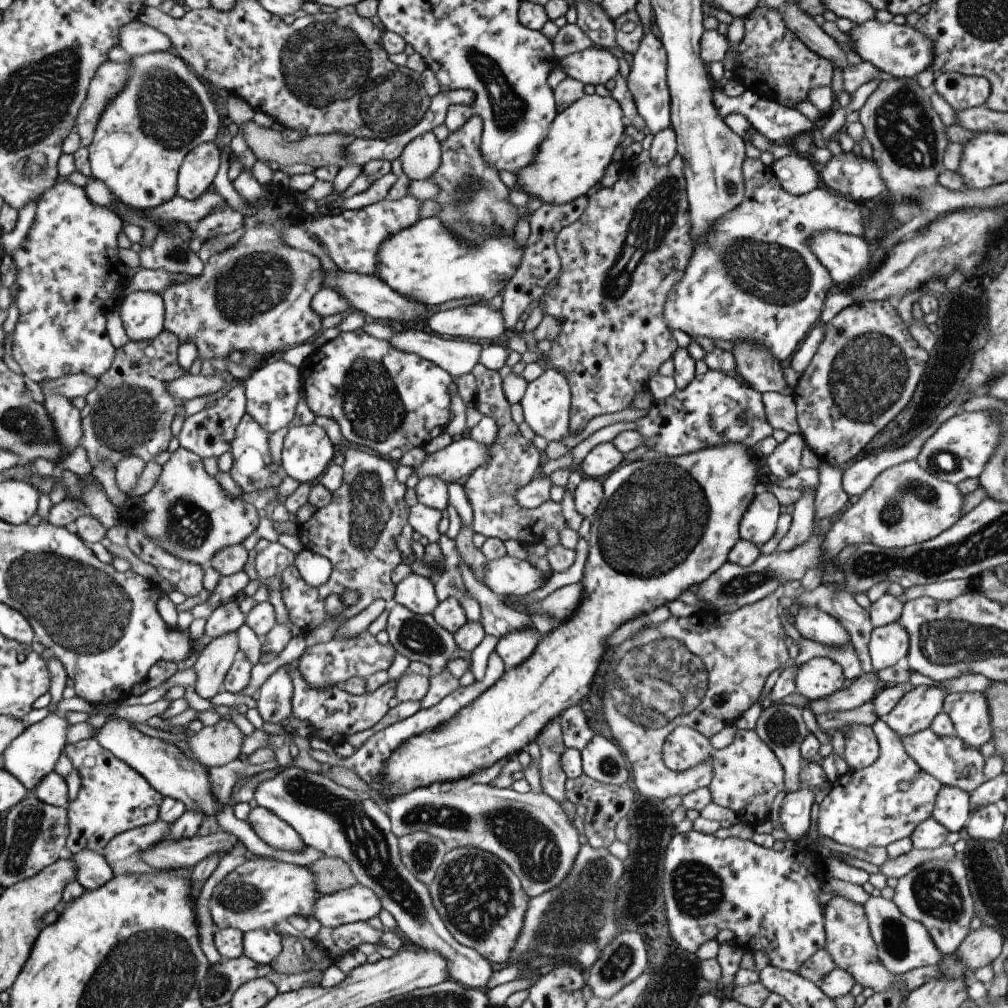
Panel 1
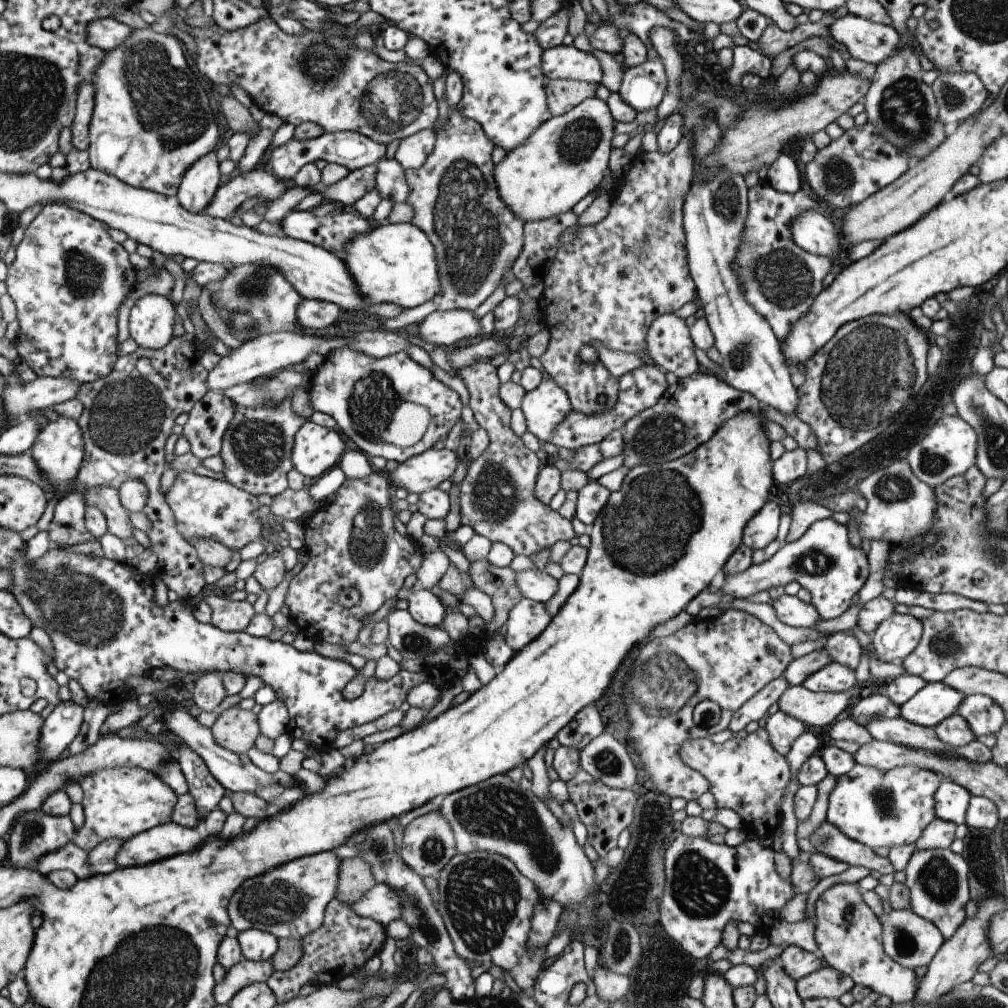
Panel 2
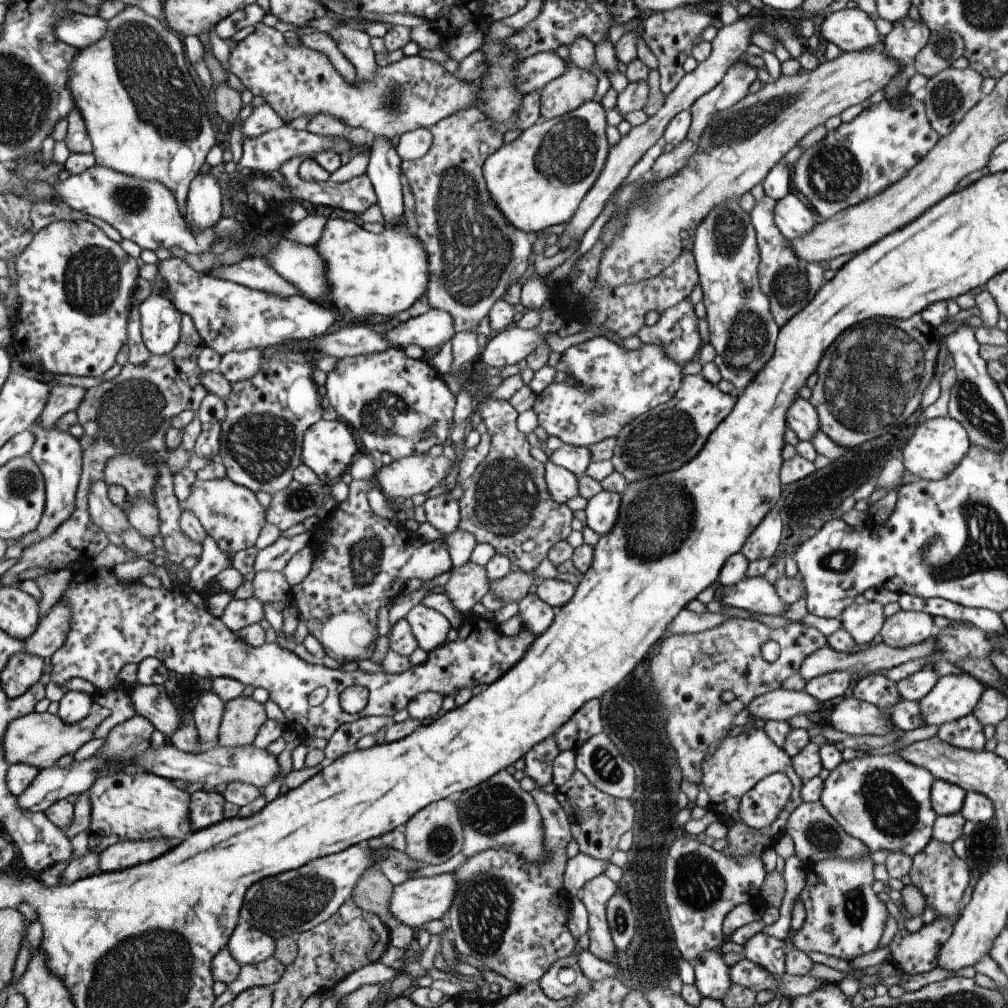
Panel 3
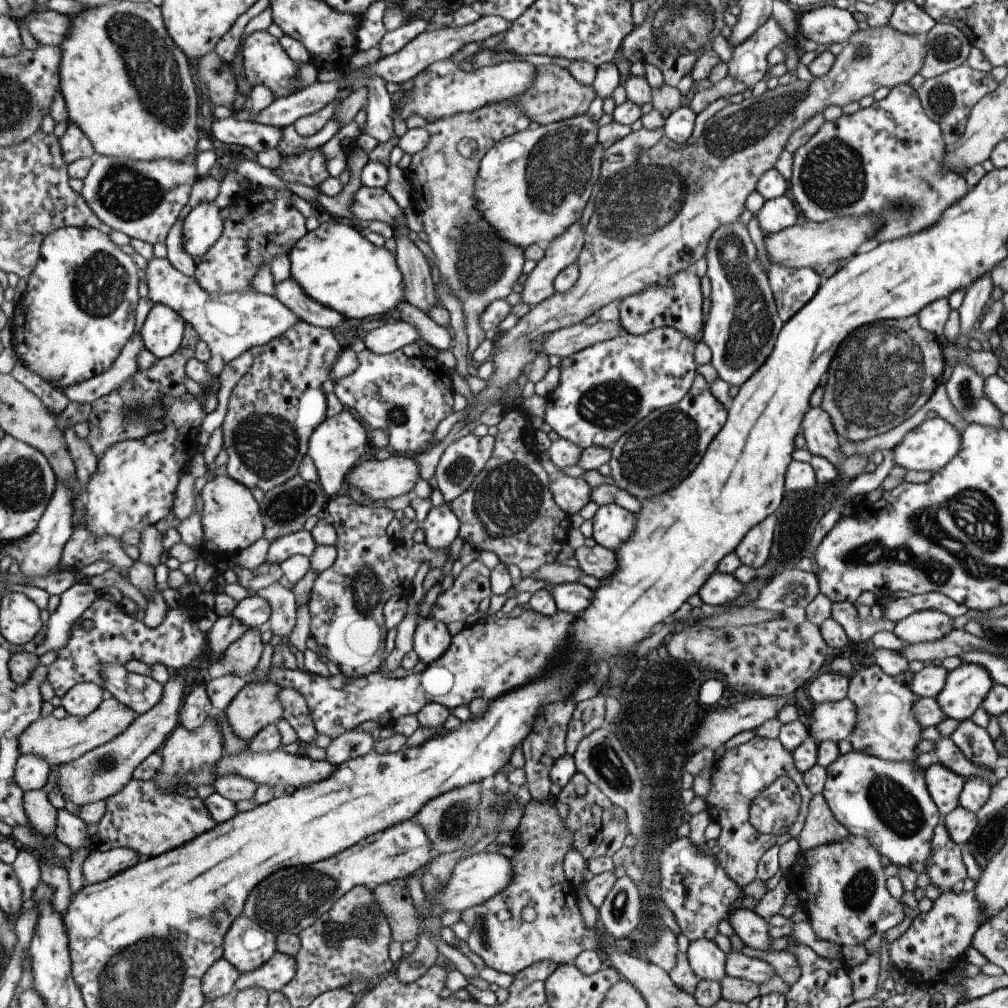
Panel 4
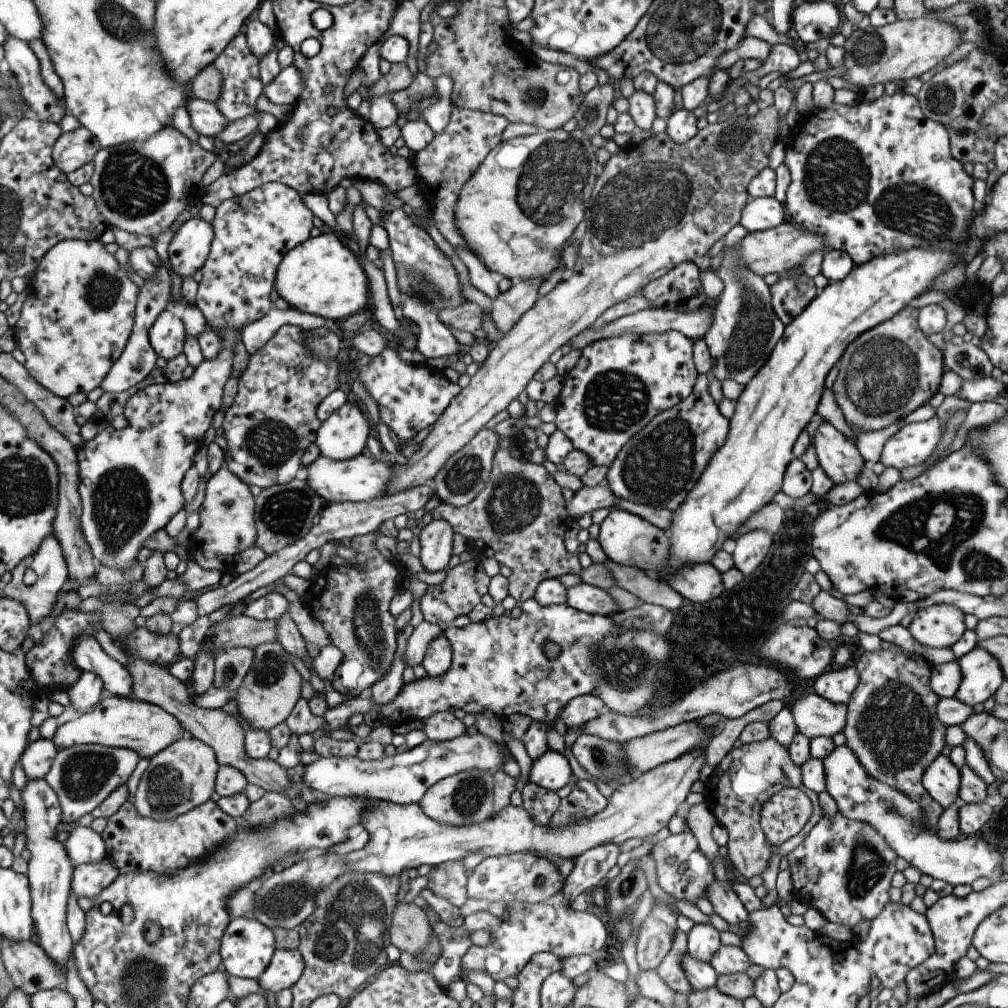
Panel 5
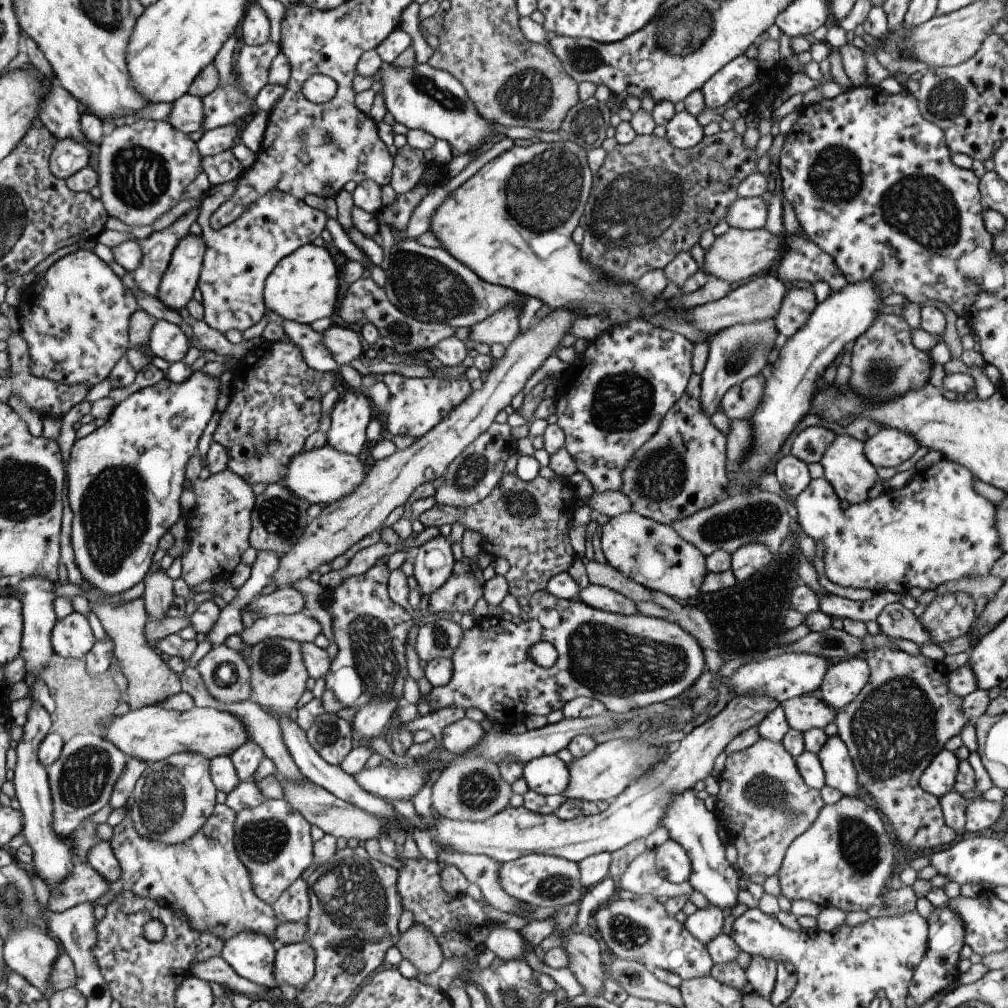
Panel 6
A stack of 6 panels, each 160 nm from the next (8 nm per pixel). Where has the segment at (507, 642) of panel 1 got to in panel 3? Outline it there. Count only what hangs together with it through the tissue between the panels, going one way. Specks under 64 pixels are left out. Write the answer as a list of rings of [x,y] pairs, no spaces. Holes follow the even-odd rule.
[[[535,593],[526,594],[517,602],[519,616],[521,616],[521,628],[529,629],[539,636],[552,621],[553,610],[543,602]]]

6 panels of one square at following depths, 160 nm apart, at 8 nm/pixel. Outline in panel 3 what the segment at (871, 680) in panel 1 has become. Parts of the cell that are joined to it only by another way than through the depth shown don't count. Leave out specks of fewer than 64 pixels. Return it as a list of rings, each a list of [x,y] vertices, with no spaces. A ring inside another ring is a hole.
[[[779,688],[753,697],[746,709],[753,720],[786,721],[796,714],[815,719],[821,704],[805,692]]]

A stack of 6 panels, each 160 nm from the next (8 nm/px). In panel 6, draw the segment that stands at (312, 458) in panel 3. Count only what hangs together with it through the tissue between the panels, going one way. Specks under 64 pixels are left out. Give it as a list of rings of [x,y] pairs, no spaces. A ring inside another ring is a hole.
[[[358,389],[346,392],[330,410],[326,444],[339,452],[359,454],[365,444],[365,429],[372,416],[369,398],[364,392]]]

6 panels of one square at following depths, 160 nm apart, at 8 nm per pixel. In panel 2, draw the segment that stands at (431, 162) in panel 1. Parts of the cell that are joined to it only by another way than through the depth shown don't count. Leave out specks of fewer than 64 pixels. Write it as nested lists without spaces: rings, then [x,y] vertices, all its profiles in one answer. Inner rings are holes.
[[[423,129],[399,141],[395,160],[405,169],[419,168],[425,162],[434,145],[432,129]]]

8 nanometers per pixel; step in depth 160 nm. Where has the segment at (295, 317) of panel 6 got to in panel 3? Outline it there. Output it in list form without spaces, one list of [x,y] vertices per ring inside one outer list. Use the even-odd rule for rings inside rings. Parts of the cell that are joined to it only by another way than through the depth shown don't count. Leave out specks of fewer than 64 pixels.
[[[327,219],[322,228],[320,239],[312,246],[325,263],[326,294],[332,308],[341,314],[351,314],[354,320],[361,316],[398,316],[417,300],[428,285],[428,260],[420,241],[399,228],[385,229],[375,234],[352,221]]]

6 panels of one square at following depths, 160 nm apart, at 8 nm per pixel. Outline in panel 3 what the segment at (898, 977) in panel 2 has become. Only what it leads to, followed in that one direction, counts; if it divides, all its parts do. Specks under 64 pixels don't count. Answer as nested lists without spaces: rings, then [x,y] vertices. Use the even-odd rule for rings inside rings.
[[[864,854],[860,857],[829,857],[811,863],[807,870],[807,890],[805,887],[799,893],[799,900],[802,902],[806,916],[801,928],[792,936],[791,947],[795,947],[804,953],[822,952],[829,956],[852,960],[855,956],[871,952],[877,948],[877,942],[881,938],[881,932],[885,928],[887,910],[882,902],[871,889],[873,884],[873,861],[871,854]]]

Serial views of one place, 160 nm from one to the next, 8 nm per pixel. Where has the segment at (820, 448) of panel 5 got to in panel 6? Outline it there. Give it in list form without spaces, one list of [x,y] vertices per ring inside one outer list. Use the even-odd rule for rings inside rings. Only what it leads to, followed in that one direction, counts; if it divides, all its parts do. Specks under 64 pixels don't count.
[[[836,435],[833,442],[825,449],[819,464],[823,469],[824,479],[831,485],[840,502],[854,505],[868,498],[869,489],[879,480],[875,467],[865,458],[862,442]]]

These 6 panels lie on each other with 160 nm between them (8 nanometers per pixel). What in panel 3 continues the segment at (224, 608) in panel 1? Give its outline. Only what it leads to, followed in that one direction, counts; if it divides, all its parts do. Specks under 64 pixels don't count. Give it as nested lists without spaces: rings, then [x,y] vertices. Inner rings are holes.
[[[250,596],[246,599],[235,599],[228,602],[223,615],[218,618],[232,633],[247,625],[258,623],[263,618],[263,604]]]

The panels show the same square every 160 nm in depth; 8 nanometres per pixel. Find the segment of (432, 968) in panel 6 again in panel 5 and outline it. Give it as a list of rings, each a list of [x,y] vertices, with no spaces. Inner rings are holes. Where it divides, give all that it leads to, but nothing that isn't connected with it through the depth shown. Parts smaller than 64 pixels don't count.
[[[395,902],[391,918],[390,945],[400,952],[417,956],[431,938],[431,928],[425,912],[409,902]]]

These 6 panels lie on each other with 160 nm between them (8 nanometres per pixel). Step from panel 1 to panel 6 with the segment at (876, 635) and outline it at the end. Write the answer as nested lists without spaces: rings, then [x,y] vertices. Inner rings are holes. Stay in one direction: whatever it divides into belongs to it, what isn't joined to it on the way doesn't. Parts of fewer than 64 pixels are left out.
[[[956,591],[937,595],[918,617],[935,644],[965,636],[974,623],[974,599],[969,593]]]

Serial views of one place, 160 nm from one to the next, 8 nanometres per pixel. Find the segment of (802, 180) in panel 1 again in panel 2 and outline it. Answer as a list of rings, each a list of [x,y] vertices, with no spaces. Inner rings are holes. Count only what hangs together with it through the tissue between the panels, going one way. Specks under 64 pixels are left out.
[[[781,152],[767,167],[766,180],[771,188],[783,193],[794,193],[801,188],[801,174],[790,153]]]

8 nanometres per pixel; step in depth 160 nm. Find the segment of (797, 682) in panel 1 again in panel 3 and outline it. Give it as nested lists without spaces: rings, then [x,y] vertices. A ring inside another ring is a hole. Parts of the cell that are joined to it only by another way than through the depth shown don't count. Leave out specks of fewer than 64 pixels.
[[[845,671],[828,672],[805,682],[804,692],[820,703],[845,694],[851,674]]]

